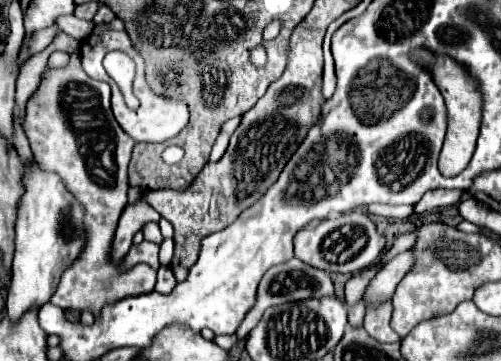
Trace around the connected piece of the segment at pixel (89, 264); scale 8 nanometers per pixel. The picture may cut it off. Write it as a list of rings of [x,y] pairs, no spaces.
[[[73,52],[67,66],[47,68],[43,72],[37,92],[27,102],[23,122],[35,160],[41,168],[57,172],[67,184],[67,190],[85,206],[85,250],[77,262],[63,272],[49,302],[79,310],[91,308],[95,316],[99,316],[105,302],[151,292],[157,276],[147,264],[137,264],[125,274],[119,274],[119,264],[113,266],[109,260],[117,220],[127,206],[127,166],[135,146],[135,140],[129,138],[113,118],[109,96],[109,84],[89,78],[81,68],[79,52]]]

